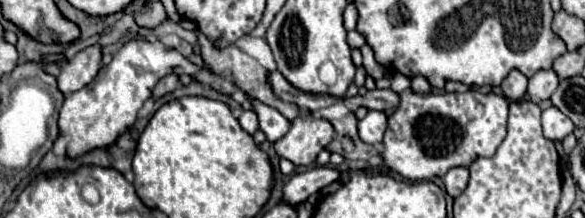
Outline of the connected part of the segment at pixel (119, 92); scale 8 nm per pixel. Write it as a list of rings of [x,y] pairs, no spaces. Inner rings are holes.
[[[147,38],[129,40],[125,46],[121,46],[113,54],[113,60],[99,70],[93,82],[65,96],[63,108],[59,112],[59,132],[71,138],[71,142],[67,144],[67,154],[75,158],[81,154],[81,150],[85,154],[93,148],[105,148],[113,144],[119,134],[123,134],[127,128],[133,126],[133,122],[137,120],[137,112],[141,110],[143,102],[151,96],[151,88],[165,74],[171,74],[171,72],[191,74],[195,80],[205,82],[207,86],[223,94],[233,94],[237,90],[230,72],[223,76],[215,76],[209,70],[203,70],[191,64],[183,54],[163,44],[161,40],[147,40]]]

